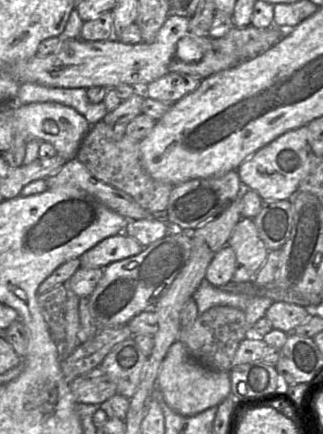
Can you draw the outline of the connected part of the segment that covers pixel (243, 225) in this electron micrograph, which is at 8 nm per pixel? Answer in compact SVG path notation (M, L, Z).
M241 218L230 236L228 245L236 254L236 269L232 283L253 282L253 278L264 264L269 250L260 238L252 218Z

